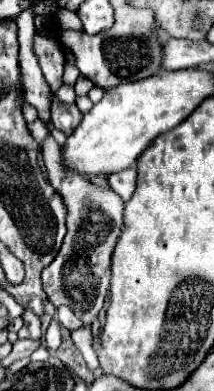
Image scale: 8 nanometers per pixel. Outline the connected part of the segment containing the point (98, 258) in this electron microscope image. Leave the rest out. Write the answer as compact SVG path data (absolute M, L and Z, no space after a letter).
M48 135L42 143L46 169L50 175L52 187L60 193L68 217L66 227L68 233L64 237L62 249L56 259L42 271L44 291L54 307L68 305L76 317L82 319L84 325L92 325L98 319L100 309L104 307L108 287L110 287L110 261L116 247L116 241L122 233L122 209L124 201L110 189L96 185L92 179L80 175L64 175L66 171L60 165L60 145Z

